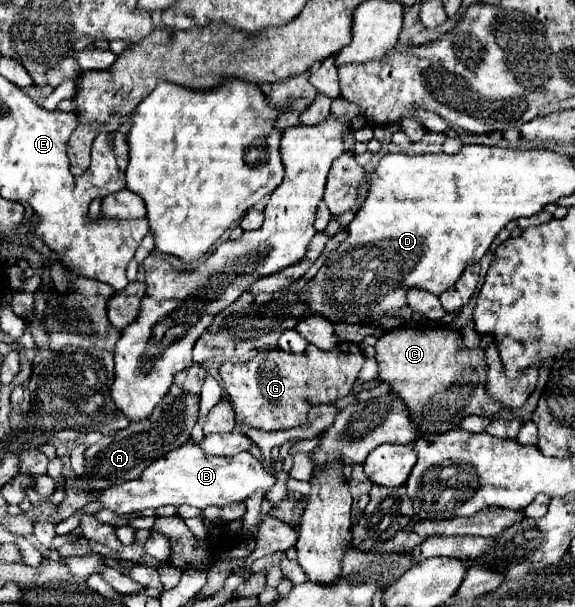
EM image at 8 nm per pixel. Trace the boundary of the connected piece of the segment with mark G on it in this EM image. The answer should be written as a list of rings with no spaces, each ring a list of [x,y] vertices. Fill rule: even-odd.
[[[308,344],[302,354],[292,354],[276,348],[270,350],[270,358],[258,354],[242,364],[224,362],[220,366],[220,376],[222,386],[234,404],[236,416],[244,422],[244,426],[276,432],[308,426],[308,410],[312,404],[330,404],[350,394],[362,364],[364,354],[356,344],[348,344],[348,352],[342,352],[338,348],[324,352],[313,344]]]

